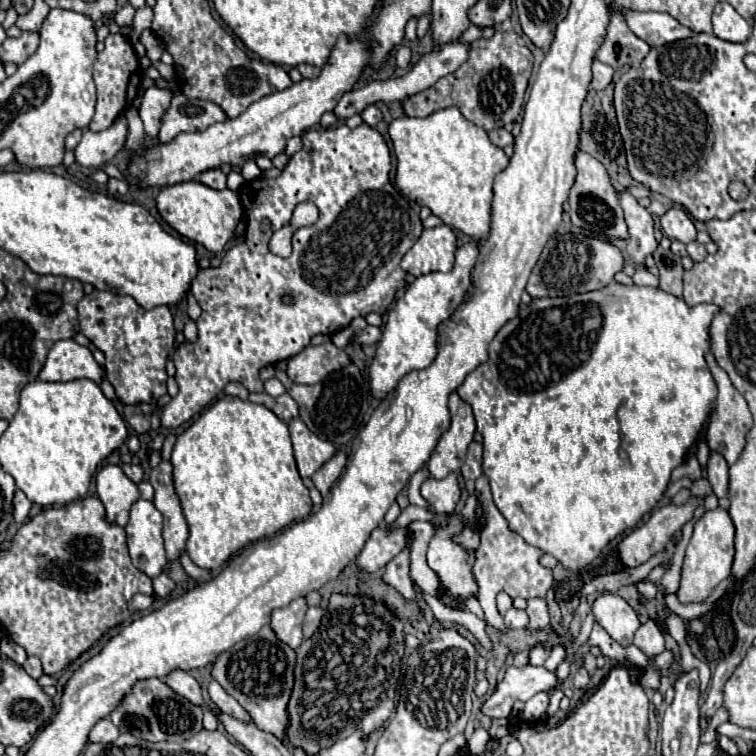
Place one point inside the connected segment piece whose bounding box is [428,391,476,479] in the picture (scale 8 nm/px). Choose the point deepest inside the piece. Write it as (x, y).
(450, 452)

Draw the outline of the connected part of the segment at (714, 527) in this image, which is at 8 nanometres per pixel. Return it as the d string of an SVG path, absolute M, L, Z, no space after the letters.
M716 507L712 511L706 511L696 523L694 533L686 549L686 559L682 567L682 581L678 599L682 603L702 603L712 589L730 575L734 561L734 523L726 509Z

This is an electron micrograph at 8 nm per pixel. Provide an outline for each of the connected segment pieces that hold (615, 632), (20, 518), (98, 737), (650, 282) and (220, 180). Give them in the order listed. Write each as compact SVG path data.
M602 595L594 603L596 621L616 639L620 645L630 645L636 629L640 627L636 611L618 595Z
M22 491L14 493L14 521L16 523L24 523L28 513L30 513L32 503L26 499L26 495L22 495Z
M106 717L96 723L96 727L90 731L90 741L92 743L112 743L118 739L118 727Z
M642 267L636 269L632 279L638 286L657 287L659 285L659 279L650 273L648 269Z
M210 169L210 171L204 171L200 177L198 177L200 183L212 187L212 189L226 189L226 175L220 171L220 169Z

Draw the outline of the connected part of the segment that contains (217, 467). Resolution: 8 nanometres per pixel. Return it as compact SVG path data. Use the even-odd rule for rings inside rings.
M220 397L178 435L172 465L190 529L186 553L208 571L218 571L244 545L272 537L312 511L308 489L296 469L288 425L270 409L238 397Z

